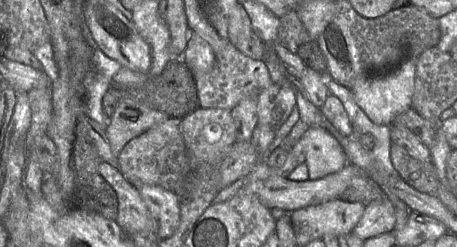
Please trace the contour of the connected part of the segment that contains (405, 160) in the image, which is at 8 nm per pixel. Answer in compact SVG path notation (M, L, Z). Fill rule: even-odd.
M391 145L391 161L401 178L419 192L434 196L441 184L432 162L412 158L400 145Z

